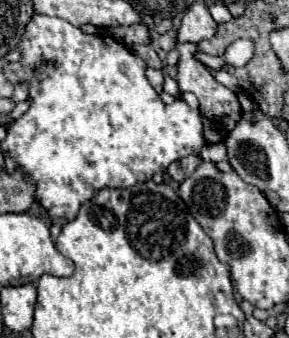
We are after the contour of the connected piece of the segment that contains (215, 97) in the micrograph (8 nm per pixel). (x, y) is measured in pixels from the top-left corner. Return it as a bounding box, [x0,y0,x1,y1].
[178,44,240,144]

